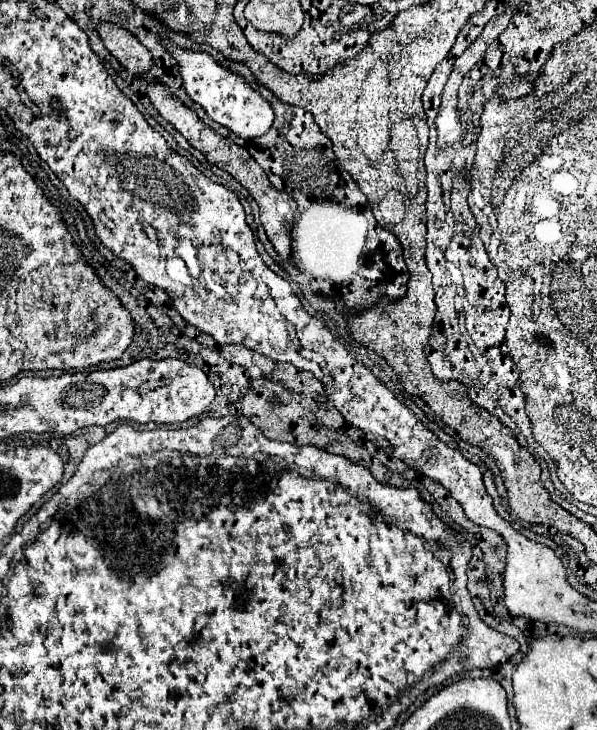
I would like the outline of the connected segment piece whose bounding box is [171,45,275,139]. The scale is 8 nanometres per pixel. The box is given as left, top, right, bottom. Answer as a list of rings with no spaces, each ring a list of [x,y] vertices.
[[[171,45],[171,53],[177,59],[179,67],[181,67],[181,75],[185,81],[185,91],[189,93],[189,97],[193,101],[197,101],[207,115],[227,127],[229,131],[233,131],[235,135],[243,137],[243,139],[255,139],[265,135],[275,119],[275,113],[271,109],[271,105],[259,95],[255,93],[239,75],[233,75],[229,69],[223,69],[217,61],[213,61],[213,57],[205,55],[205,53],[193,53],[193,51],[179,51],[177,47]]]

